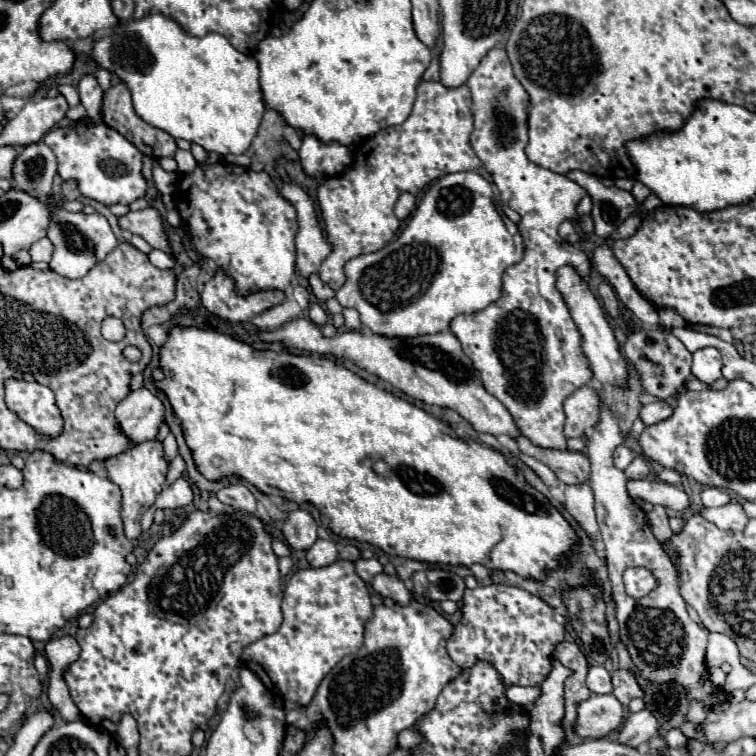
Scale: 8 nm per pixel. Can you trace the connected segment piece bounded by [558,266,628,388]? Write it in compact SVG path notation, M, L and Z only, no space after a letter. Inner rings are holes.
M564 266L564 268L558 270L558 288L564 294L566 304L570 308L570 314L572 314L572 320L576 322L576 326L578 326L582 338L584 338L582 350L584 350L584 356L586 356L592 372L594 372L594 378L600 384L626 388L626 384L628 384L628 364L626 364L626 360L624 360L624 356L618 348L614 332L612 332L610 324L606 322L604 312L602 312L598 300L594 298L594 294L588 290L588 286L582 282L582 278L574 272L572 266Z

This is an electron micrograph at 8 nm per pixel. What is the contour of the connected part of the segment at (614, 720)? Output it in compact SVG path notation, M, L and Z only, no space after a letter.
M592 694L578 706L578 722L574 728L582 738L604 738L618 730L628 714L628 706L614 694Z

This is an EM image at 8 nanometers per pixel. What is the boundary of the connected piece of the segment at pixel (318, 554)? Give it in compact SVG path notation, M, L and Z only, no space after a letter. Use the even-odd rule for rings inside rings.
M318 538L308 550L306 550L306 560L310 562L310 566L314 568L322 568L328 566L332 562L338 560L338 550L336 544L332 540L322 540Z

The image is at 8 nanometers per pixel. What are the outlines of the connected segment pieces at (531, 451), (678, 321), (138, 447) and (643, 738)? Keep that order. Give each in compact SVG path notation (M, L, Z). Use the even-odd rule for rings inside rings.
M518 436L516 444L522 454L536 458L538 462L546 464L560 482L564 484L582 484L588 480L590 474L590 462L584 454L580 452L570 452L570 450L552 450L552 448L540 448L534 446L528 438Z
M658 308L658 316L666 328L674 328L674 326L684 328L686 326L684 318L680 318L680 314L676 314L672 308Z
M148 440L142 444L134 444L128 452L122 452L118 456L112 456L106 460L108 478L120 486L122 490L122 520L124 520L124 532L130 540L140 536L140 514L142 510L150 508L156 500L156 496L162 492L162 484L166 484L166 472L168 472L168 460L164 458L162 442Z
M642 710L642 712L630 714L626 718L624 726L620 728L618 742L636 748L642 742L648 742L656 734L658 734L658 722L656 722L656 718L652 716L650 710Z

